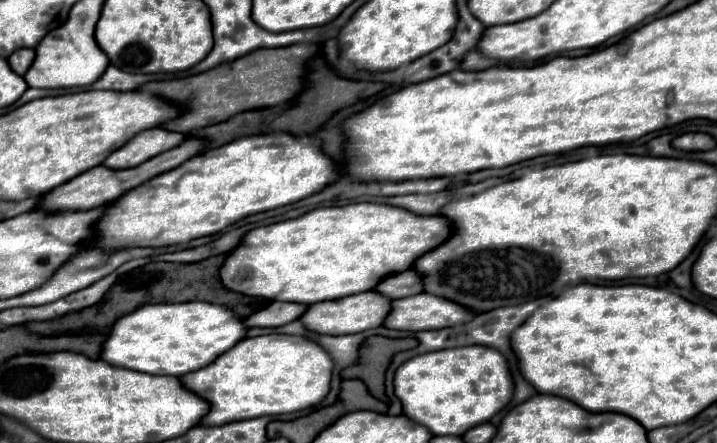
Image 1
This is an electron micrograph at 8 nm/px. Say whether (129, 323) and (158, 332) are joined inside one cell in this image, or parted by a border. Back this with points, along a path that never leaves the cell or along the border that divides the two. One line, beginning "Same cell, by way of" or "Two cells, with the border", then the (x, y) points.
Same cell, by way of (157, 324)

